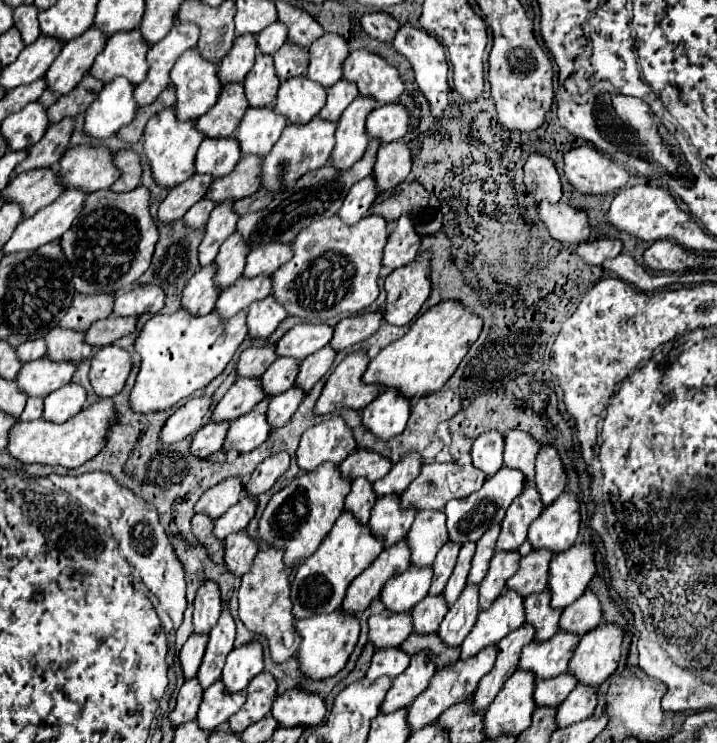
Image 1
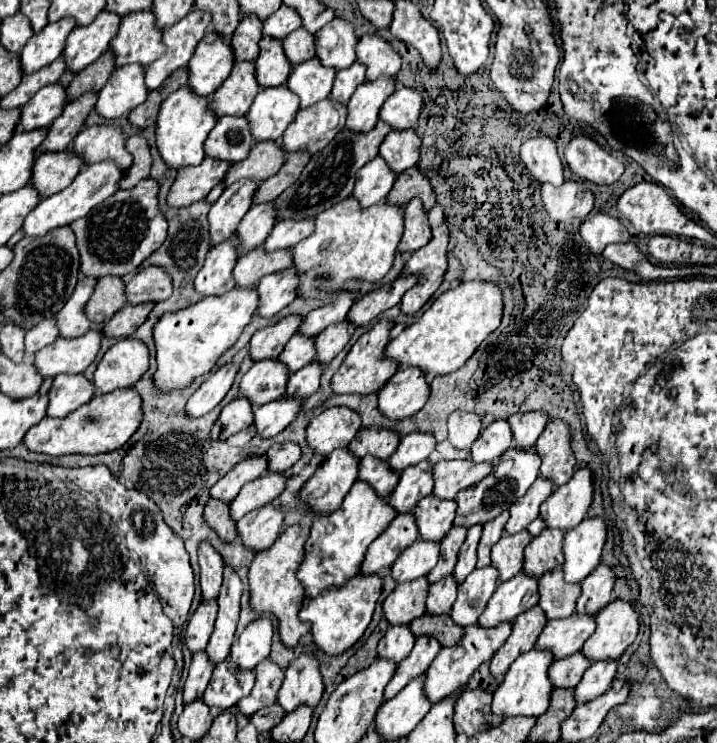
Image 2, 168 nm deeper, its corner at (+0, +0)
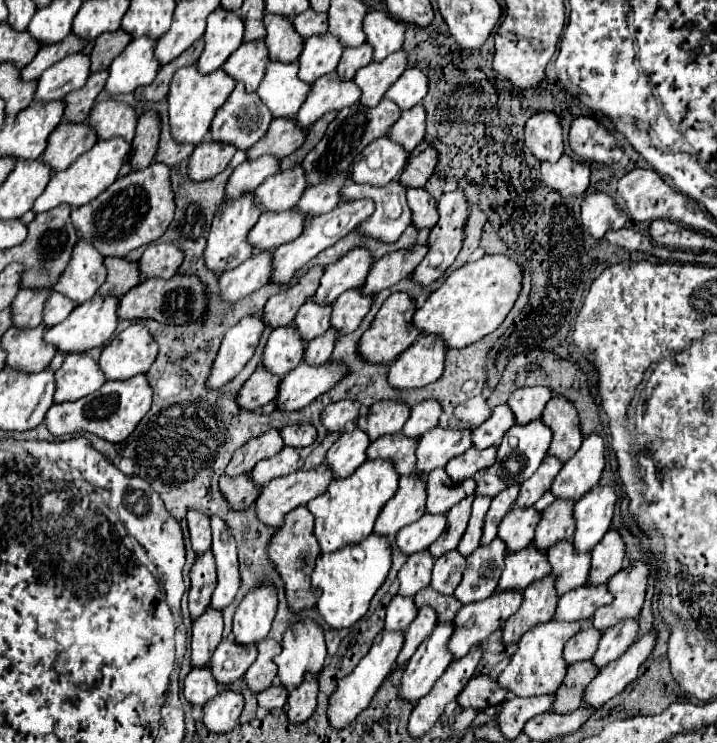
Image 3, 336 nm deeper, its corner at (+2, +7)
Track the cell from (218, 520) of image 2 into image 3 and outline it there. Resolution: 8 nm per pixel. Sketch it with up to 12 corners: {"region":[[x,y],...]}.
{"region":[[250,473],[222,475],[218,487],[234,511],[248,509],[260,489]]}

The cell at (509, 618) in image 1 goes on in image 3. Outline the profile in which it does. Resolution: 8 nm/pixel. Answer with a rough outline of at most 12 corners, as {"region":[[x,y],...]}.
{"region":[[532,545],[506,555],[496,591],[524,591],[550,573]]}

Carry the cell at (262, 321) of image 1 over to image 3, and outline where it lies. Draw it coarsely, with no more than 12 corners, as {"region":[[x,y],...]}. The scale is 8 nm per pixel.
{"region":[[370,199],[340,203],[274,251],[272,283],[286,287],[320,251],[370,217]]}

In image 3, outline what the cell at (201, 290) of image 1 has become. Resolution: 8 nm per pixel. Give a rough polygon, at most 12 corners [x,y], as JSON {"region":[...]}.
{"region":[[252,193],[218,207],[204,263],[216,275],[252,255]]}

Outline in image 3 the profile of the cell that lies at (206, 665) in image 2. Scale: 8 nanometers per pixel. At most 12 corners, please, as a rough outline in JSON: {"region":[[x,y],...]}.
{"region":[[222,613],[192,625],[192,667],[206,667],[222,639]]}

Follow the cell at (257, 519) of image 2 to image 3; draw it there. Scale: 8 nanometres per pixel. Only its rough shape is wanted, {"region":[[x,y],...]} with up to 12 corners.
{"region":[[332,473],[270,481],[254,503],[258,521],[278,529],[286,513],[324,493]]}

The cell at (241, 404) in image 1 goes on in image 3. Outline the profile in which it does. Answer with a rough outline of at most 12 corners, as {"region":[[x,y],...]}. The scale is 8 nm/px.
{"region":[[294,325],[274,329],[262,365],[284,377],[304,355]]}

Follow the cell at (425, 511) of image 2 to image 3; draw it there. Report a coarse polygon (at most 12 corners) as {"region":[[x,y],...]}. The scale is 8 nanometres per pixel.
{"region":[[444,469],[428,475],[426,511],[448,513],[472,495],[474,479],[454,485]]}

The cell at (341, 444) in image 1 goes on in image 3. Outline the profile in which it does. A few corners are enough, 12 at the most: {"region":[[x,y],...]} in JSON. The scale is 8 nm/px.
{"region":[[336,401],[320,421],[330,433],[346,431],[358,417],[358,401]]}

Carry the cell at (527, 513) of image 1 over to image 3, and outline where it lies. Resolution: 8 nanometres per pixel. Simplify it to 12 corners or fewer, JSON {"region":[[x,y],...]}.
{"region":[[546,457],[520,485],[516,505],[532,507],[550,489],[562,463]]}

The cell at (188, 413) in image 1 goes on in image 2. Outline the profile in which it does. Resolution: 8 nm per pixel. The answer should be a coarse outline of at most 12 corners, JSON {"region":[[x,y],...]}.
{"region":[[226,362],[190,396],[186,412],[204,416],[232,388],[240,364]]}

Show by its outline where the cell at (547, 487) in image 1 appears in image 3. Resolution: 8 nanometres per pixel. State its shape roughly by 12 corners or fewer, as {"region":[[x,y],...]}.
{"region":[[564,397],[542,413],[554,433],[548,455],[570,461],[582,445],[580,419]]}

